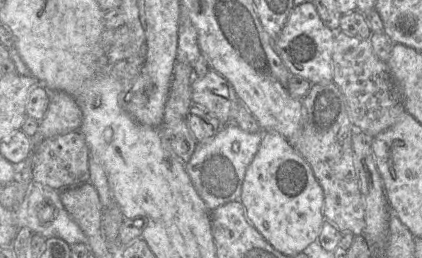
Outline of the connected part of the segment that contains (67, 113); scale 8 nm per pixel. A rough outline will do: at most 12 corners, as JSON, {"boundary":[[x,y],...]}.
{"boundary":[[62,91],[50,92],[48,109],[32,137],[46,139],[79,131],[82,111]]}

